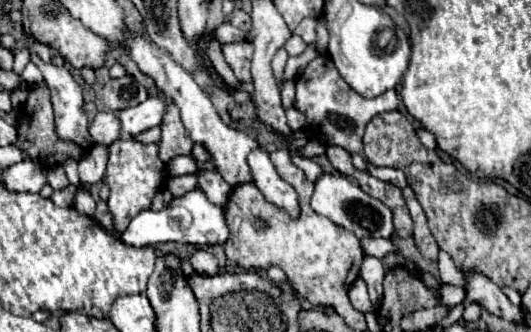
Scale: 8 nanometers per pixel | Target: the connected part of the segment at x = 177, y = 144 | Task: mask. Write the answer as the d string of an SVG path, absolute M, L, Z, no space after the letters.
M174 103L168 105L166 117L162 121L162 139L160 139L160 159L170 161L176 155L190 155L192 151L192 139L190 133L186 133L182 119L178 115L178 109Z

